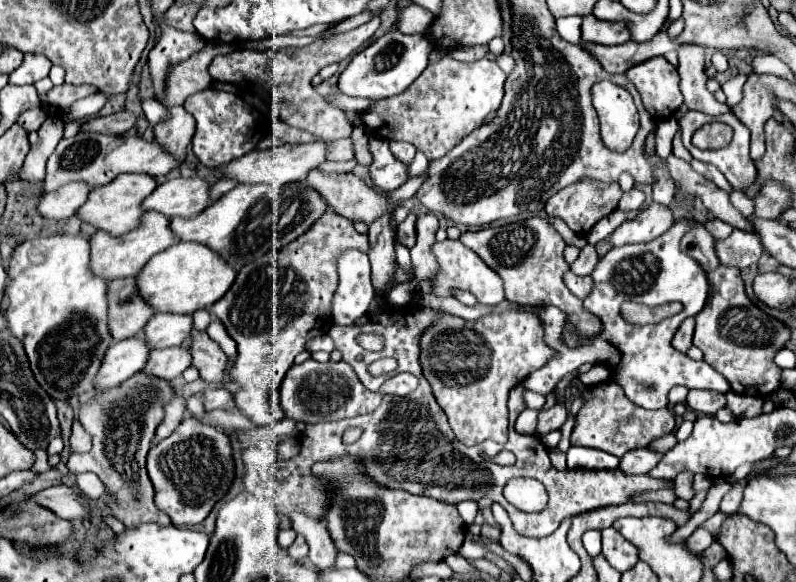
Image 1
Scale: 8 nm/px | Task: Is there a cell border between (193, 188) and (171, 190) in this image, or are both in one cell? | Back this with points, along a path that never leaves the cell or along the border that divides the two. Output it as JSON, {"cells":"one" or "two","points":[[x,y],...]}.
{"cells":"one","points":[[181,188]]}

